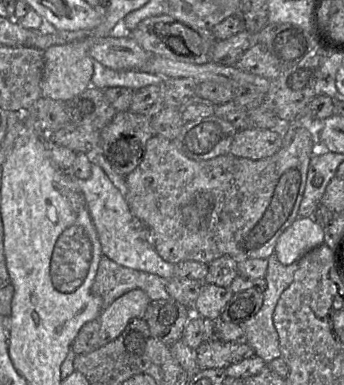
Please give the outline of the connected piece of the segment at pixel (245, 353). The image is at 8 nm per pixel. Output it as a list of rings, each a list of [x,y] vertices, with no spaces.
[[[222,340],[204,341],[196,349],[199,369],[224,368],[255,356],[254,349],[245,344],[225,342]]]

